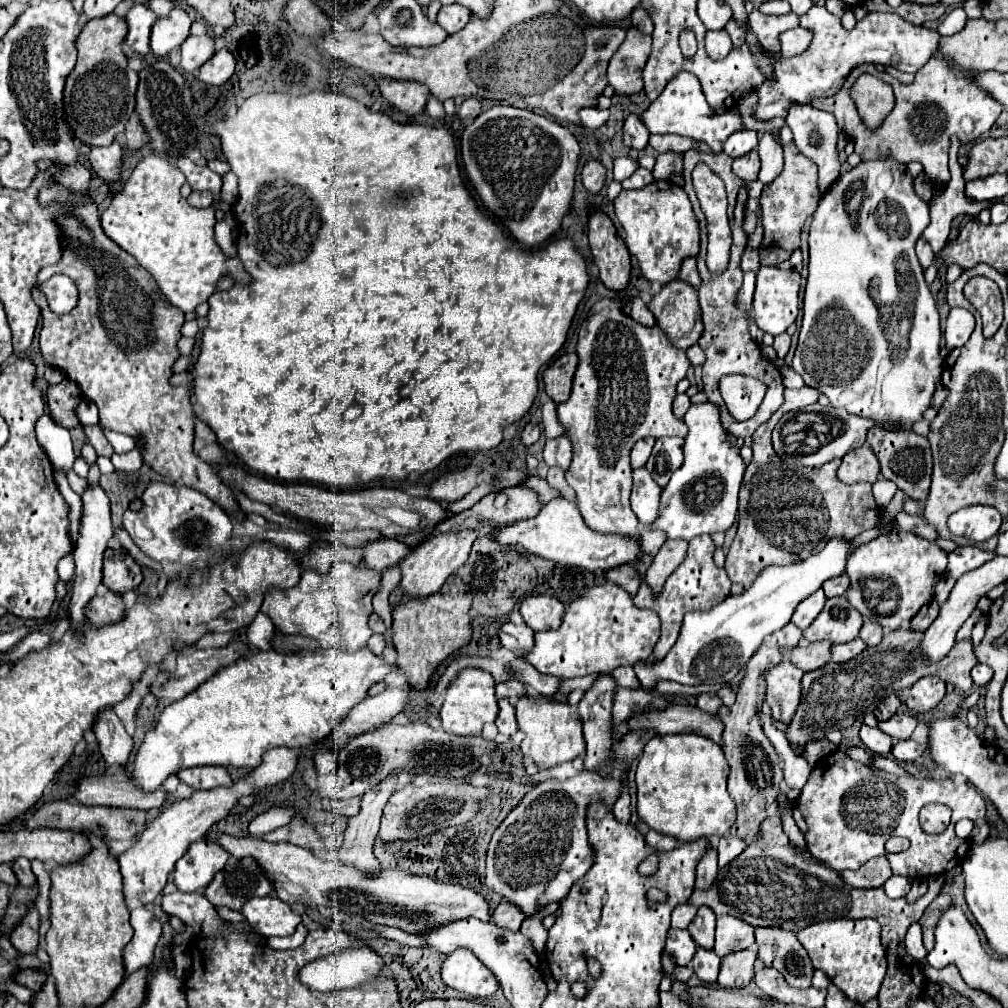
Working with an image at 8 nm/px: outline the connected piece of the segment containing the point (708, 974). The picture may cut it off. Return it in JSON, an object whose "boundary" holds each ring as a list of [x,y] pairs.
{"boundary":[[[697,949],[697,953],[691,959],[689,967],[695,971],[695,975],[701,981],[715,983],[717,975],[719,975],[719,963],[721,963],[721,959],[717,957],[715,951],[711,951],[711,949]]]}

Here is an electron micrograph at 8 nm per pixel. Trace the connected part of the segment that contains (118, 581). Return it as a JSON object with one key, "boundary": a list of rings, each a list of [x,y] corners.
{"boundary":[[[107,549],[103,559],[103,585],[117,595],[135,591],[141,583],[141,567],[125,549]]]}

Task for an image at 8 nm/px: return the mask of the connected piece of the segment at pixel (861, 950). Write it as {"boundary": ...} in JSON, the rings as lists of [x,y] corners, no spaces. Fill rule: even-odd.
{"boundary":[[[833,919],[809,925],[797,933],[801,945],[807,949],[813,967],[827,973],[851,1001],[867,1003],[877,997],[881,981],[887,971],[885,947],[881,945],[881,925],[875,919]]]}

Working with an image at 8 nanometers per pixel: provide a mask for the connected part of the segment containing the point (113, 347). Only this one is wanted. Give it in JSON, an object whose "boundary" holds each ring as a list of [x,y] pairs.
{"boundary":[[[53,185],[53,187],[41,189],[39,201],[41,203],[61,201],[63,205],[67,205],[67,211],[69,211],[67,217],[59,219],[63,257],[57,265],[49,265],[39,271],[39,283],[45,283],[47,279],[51,279],[57,273],[63,273],[73,279],[73,283],[79,291],[77,305],[69,313],[59,315],[49,309],[45,293],[39,287],[33,289],[33,299],[41,307],[41,315],[43,315],[43,327],[41,327],[39,341],[41,341],[41,355],[43,355],[45,363],[55,369],[65,371],[65,375],[81,387],[83,395],[99,407],[99,425],[103,429],[109,429],[115,433],[125,433],[125,435],[133,437],[137,443],[137,449],[143,457],[143,463],[149,465],[155,473],[171,479],[173,483],[183,483],[191,489],[201,491],[211,501],[217,501],[217,505],[225,513],[233,515],[239,523],[245,521],[245,513],[237,505],[231,489],[219,479],[217,471],[209,463],[205,463],[203,459],[199,459],[193,453],[191,443],[193,443],[195,419],[193,419],[191,401],[189,401],[191,391],[183,389],[183,387],[171,387],[167,383],[167,379],[171,377],[171,365],[179,357],[177,341],[181,337],[179,329],[185,321],[183,313],[177,307],[169,305],[169,301],[157,289],[155,279],[145,269],[141,269],[141,265],[129,253],[125,253],[109,237],[103,235],[95,203],[85,201],[83,209],[75,207],[69,189],[65,189],[63,185]]]}

